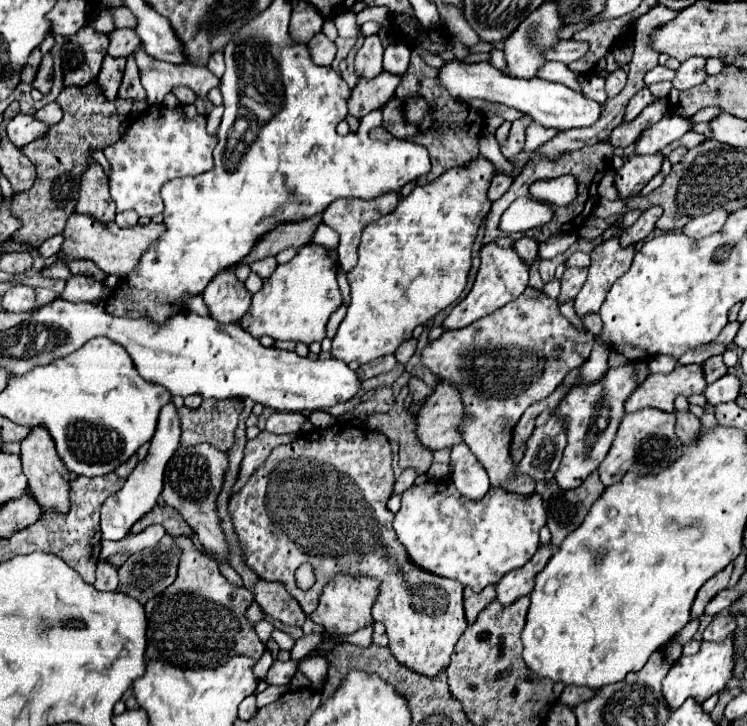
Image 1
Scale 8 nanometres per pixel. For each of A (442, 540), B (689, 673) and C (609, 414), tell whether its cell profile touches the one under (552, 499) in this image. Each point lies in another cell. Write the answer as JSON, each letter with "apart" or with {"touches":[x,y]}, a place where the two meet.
{"A":{"touches":[543,505]},"B":"apart","C":{"touches":[574,487]}}

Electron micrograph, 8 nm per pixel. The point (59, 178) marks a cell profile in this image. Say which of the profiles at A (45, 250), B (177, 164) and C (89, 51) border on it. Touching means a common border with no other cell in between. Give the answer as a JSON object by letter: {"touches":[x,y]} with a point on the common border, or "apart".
{"A":{"touches":[49,237]},"B":{"touches":[112,143]},"C":{"touches":[79,86]}}

